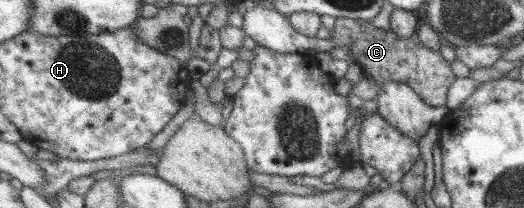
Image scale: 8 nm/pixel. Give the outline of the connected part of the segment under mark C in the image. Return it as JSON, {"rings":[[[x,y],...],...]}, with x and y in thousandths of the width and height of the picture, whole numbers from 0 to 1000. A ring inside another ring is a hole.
{"rings":[[[641,82],[637,101],[637,130],[632,144],[632,197],[635,197],[635,226],[662,226],[666,236],[666,293],[664,313],[674,303],[681,313],[691,351],[704,361],[706,380],[725,423],[740,389],[767,389],[771,394],[790,447],[798,452],[798,466],[819,505],[821,514],[844,514],[851,495],[853,438],[857,409],[868,385],[866,356],[859,337],[855,298],[840,269],[836,245],[821,245],[815,226],[809,226],[794,159],[781,168],[777,183],[763,178],[752,154],[718,135],[704,115],[702,101],[691,91],[664,91],[660,82]]]}

